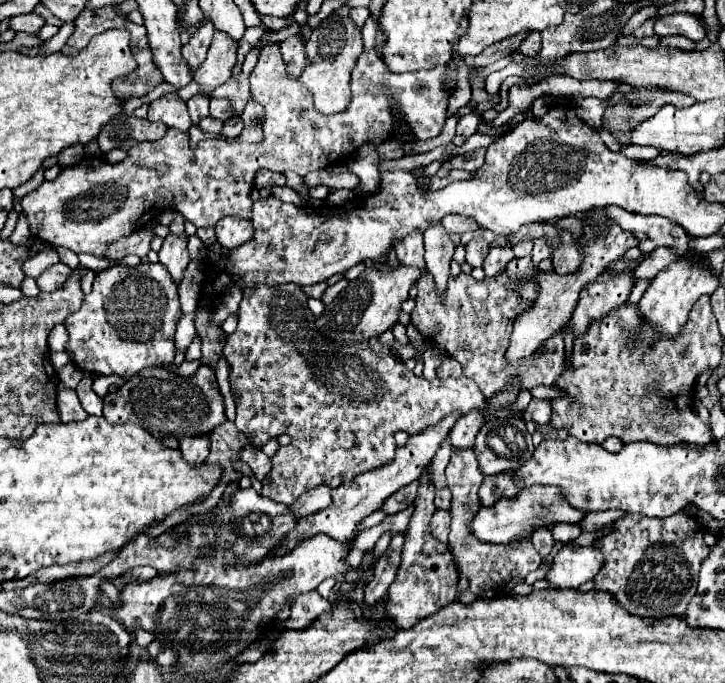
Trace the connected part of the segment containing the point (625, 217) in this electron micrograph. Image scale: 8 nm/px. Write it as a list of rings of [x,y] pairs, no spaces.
[[[603,207],[605,217],[617,223],[621,229],[631,231],[639,239],[639,249],[651,253],[657,247],[671,247],[675,253],[685,253],[687,247],[687,233],[681,225],[659,217],[659,215],[637,215],[625,211],[621,207]]]

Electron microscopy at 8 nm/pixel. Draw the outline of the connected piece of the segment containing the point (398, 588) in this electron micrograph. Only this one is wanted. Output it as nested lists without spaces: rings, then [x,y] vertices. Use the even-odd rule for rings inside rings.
[[[427,467],[423,471],[423,475],[419,477],[419,495],[413,501],[415,511],[413,511],[407,531],[405,531],[401,565],[397,569],[395,581],[391,583],[391,587],[387,591],[387,603],[385,603],[387,619],[399,629],[411,629],[421,619],[425,619],[425,617],[437,613],[441,607],[453,603],[455,595],[457,595],[459,571],[457,571],[457,565],[449,551],[449,545],[437,541],[429,529],[431,517],[437,511],[433,505],[433,497],[435,497],[435,483],[431,481],[431,469]]]

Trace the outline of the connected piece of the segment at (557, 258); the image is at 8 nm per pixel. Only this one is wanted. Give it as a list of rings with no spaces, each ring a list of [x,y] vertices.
[[[561,231],[561,245],[553,251],[551,257],[557,274],[574,273],[581,267],[581,253],[575,249],[569,231]]]

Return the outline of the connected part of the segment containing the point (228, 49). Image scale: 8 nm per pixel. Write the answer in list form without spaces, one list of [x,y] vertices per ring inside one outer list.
[[[217,31],[213,35],[213,43],[209,47],[207,59],[195,71],[193,77],[195,81],[201,83],[203,95],[209,95],[209,91],[213,91],[217,85],[225,83],[231,77],[233,67],[237,63],[237,51],[239,51],[239,43],[233,41],[233,37],[229,37],[223,31]]]

